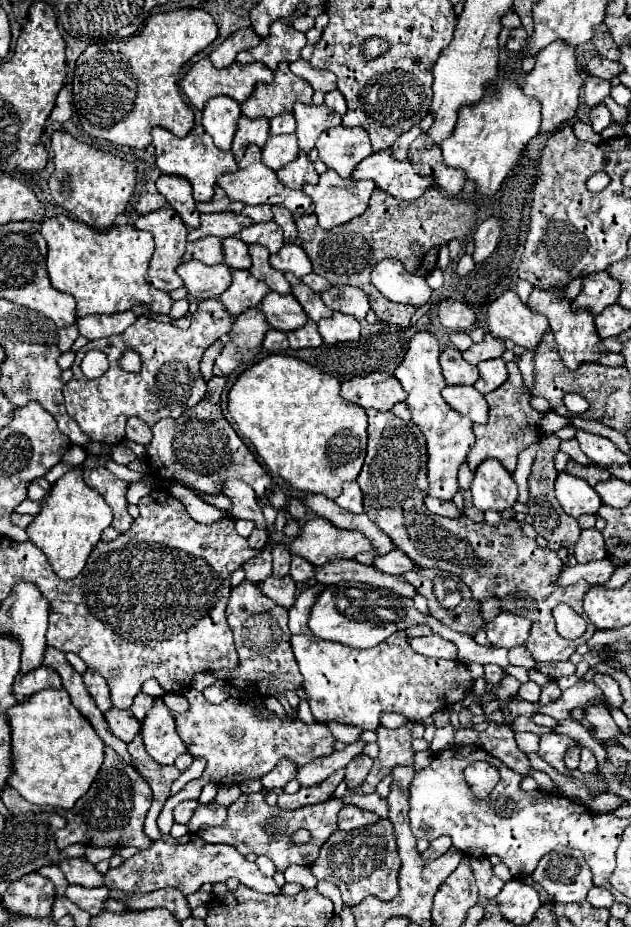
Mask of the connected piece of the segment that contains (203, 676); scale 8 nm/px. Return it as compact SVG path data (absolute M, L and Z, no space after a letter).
M198 672L196 674L196 678L192 678L192 688L196 688L196 690L204 690L206 686L210 686L212 682L214 682L216 678L212 676L212 672Z

